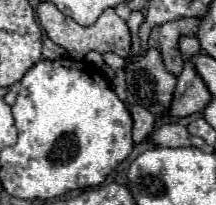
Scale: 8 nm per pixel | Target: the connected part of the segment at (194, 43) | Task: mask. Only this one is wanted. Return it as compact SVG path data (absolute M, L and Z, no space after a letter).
M180 36L180 52L184 54L184 58L190 58L192 54L200 52L200 44L194 36Z

